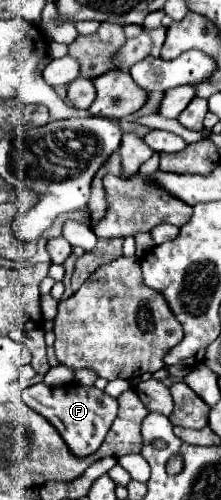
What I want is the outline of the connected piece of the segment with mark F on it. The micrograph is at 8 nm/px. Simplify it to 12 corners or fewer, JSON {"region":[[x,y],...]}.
{"region":[[44,382],[26,404],[76,456],[100,448],[118,398],[96,386]]}

